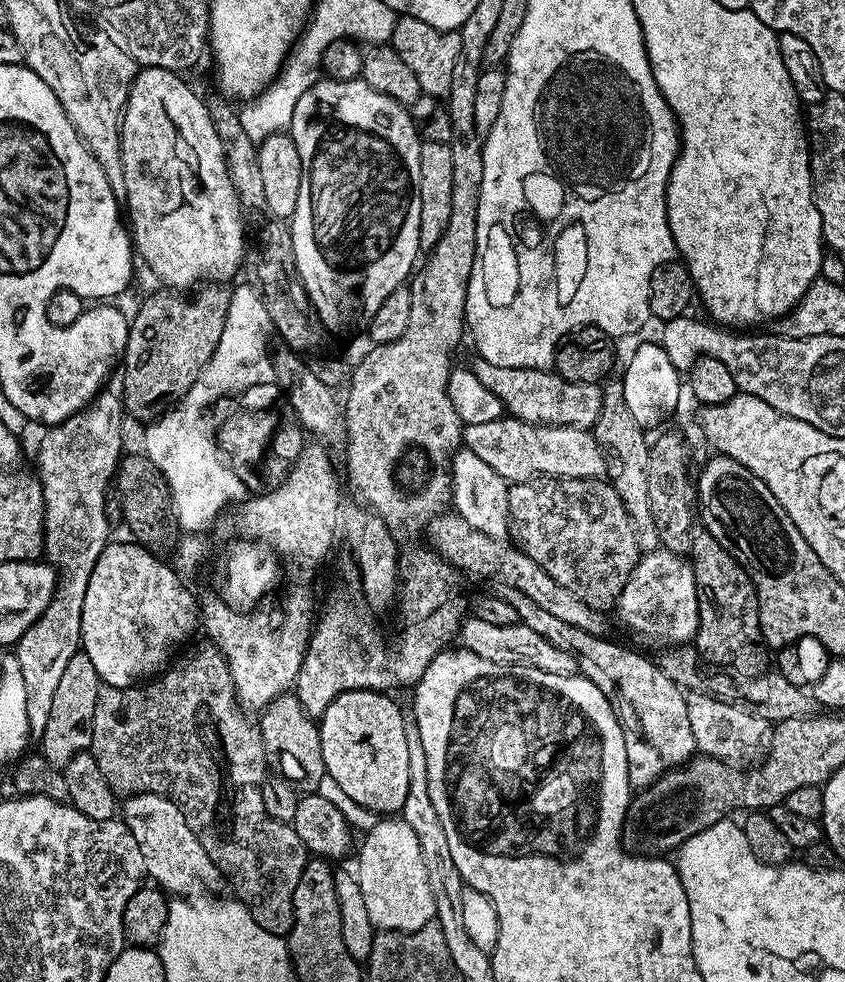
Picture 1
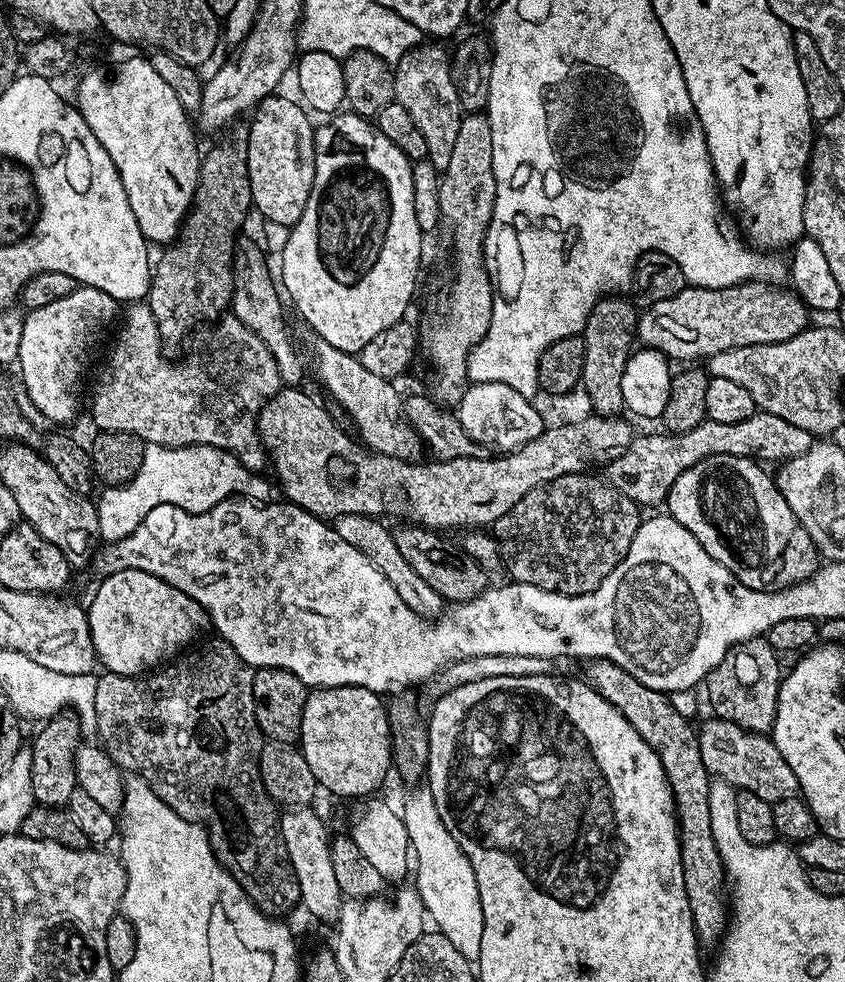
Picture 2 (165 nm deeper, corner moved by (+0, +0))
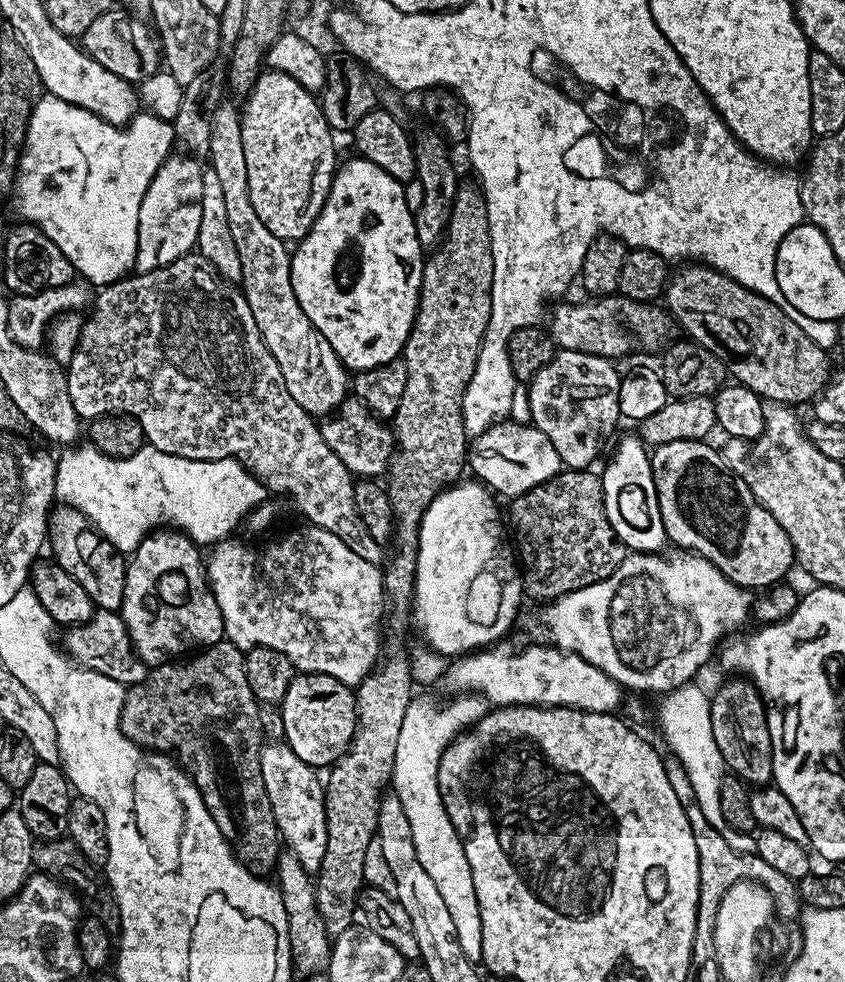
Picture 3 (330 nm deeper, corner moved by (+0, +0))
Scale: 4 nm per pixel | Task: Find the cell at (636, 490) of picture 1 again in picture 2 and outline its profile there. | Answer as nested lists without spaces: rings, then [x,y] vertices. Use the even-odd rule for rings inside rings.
[[[620,294],[603,297],[590,310],[584,323],[582,339],[584,341],[584,365],[582,366],[582,392],[588,395],[592,403],[591,411],[597,416],[619,416],[625,411],[622,398],[622,374],[633,351],[634,331],[638,319],[637,309],[631,299],[623,300]]]

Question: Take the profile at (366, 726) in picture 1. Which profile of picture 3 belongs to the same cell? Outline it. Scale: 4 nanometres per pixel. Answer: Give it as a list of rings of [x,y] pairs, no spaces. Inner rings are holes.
[[[300,672],[290,682],[290,690],[286,690],[286,698],[279,704],[279,708],[285,726],[283,743],[287,744],[290,750],[294,750],[294,754],[298,754],[302,762],[306,762],[312,768],[327,769],[335,764],[340,755],[352,744],[356,733],[356,693],[349,685],[330,674]]]

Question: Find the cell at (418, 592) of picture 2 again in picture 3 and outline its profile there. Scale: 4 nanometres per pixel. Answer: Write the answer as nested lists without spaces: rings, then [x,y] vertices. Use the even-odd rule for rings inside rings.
[[[189,254],[158,270],[129,274],[122,280],[103,285],[97,292],[100,293],[97,296],[95,293],[94,307],[83,321],[80,339],[76,341],[72,359],[66,365],[70,402],[74,402],[74,410],[80,415],[81,421],[91,422],[97,416],[110,416],[114,412],[123,412],[140,423],[144,431],[144,439],[151,447],[162,450],[166,454],[191,460],[236,460],[247,472],[257,476],[269,493],[277,492],[280,496],[289,496],[293,506],[308,519],[305,521],[311,527],[330,530],[330,534],[338,534],[338,538],[342,538],[342,542],[346,542],[346,546],[350,546],[354,554],[366,558],[366,562],[379,565],[385,559],[385,545],[374,542],[374,538],[370,538],[370,530],[366,530],[362,518],[358,518],[358,510],[354,506],[352,472],[346,470],[346,466],[342,466],[342,458],[338,458],[338,454],[334,454],[326,438],[322,438],[320,424],[309,412],[302,410],[302,406],[298,406],[294,398],[290,398],[290,390],[286,390],[286,382],[282,378],[282,369],[278,367],[278,362],[274,362],[274,354],[270,354],[258,330],[258,322],[254,322],[254,314],[250,314],[250,306],[246,302],[243,291],[235,283],[225,279],[205,256]]]

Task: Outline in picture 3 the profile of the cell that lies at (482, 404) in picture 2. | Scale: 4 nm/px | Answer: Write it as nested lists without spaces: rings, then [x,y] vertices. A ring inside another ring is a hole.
[[[501,422],[490,425],[481,436],[471,441],[466,464],[469,469],[472,467],[471,475],[500,498],[526,494],[562,471],[562,463],[553,443],[531,423]]]

